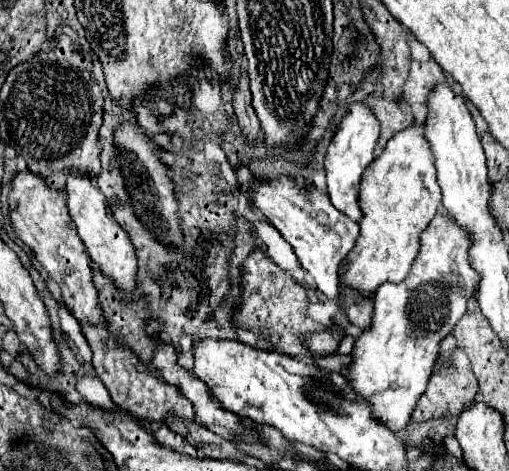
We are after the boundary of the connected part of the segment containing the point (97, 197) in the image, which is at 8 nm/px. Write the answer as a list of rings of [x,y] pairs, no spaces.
[[[71,174],[67,178],[67,208],[69,208],[69,216],[75,222],[79,236],[91,256],[91,260],[97,264],[97,268],[107,274],[119,288],[123,290],[133,290],[137,284],[137,258],[135,258],[135,248],[127,236],[127,232],[117,224],[117,220],[113,218],[113,212],[107,204],[107,198],[103,196],[103,192],[93,184],[93,180],[89,176],[81,176],[81,174]]]

